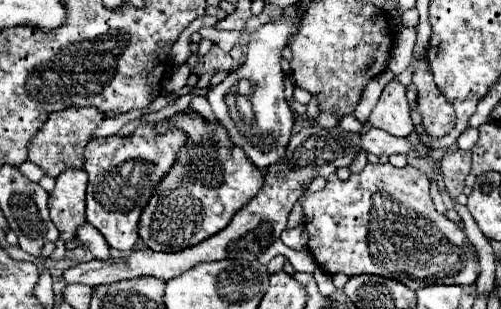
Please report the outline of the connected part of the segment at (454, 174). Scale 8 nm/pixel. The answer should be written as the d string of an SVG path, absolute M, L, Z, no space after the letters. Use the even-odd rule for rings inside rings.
M456 149L452 153L446 153L440 161L442 179L452 199L456 199L464 189L464 179L470 173L470 157L472 157L470 151Z

